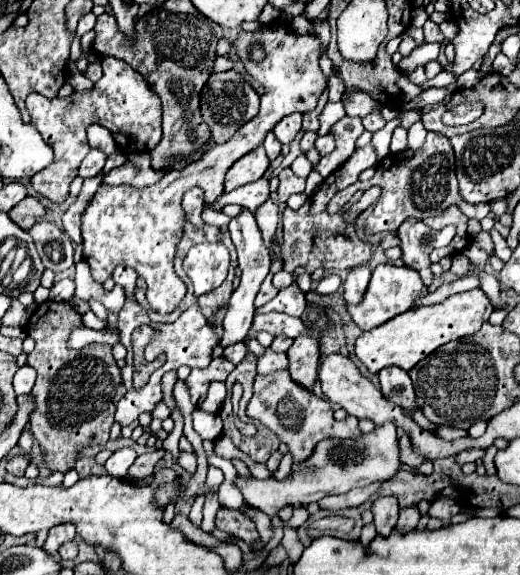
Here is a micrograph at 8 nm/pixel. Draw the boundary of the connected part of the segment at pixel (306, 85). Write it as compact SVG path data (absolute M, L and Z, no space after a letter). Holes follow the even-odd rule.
M272 23L264 31L242 33L234 45L238 49L238 57L246 65L246 71L266 89L258 115L244 123L230 141L212 145L200 161L192 161L180 171L168 171L156 185L140 191L130 185L98 187L96 195L82 213L82 253L84 261L90 265L92 277L98 283L104 283L116 265L124 263L132 267L146 279L146 298L152 309L160 314L171 313L186 295L186 285L176 277L172 267L176 245L183 235L182 225L186 223L186 215L180 207L182 195L190 187L200 187L204 189L206 199L218 199L222 195L224 175L230 165L260 147L266 133L272 131L282 117L296 111L306 113L316 109L318 99L326 89L326 77L318 67L320 39L314 35L298 35L290 25ZM254 43L262 45L266 51L266 59L260 63L250 57L250 47Z

